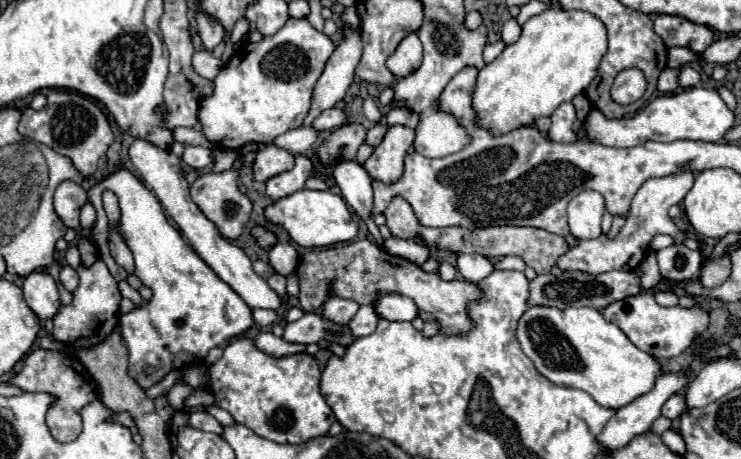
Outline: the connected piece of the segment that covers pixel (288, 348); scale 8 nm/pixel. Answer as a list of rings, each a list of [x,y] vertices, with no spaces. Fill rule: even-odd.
[[[260,332],[254,338],[254,346],[258,350],[262,350],[264,354],[272,356],[272,358],[282,358],[282,356],[290,356],[290,354],[298,354],[304,352],[306,346],[304,344],[290,344],[278,336],[274,336],[272,332]]]

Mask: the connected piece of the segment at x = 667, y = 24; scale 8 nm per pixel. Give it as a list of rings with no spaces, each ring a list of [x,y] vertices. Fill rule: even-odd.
[[[670,14],[654,16],[654,32],[662,36],[668,48],[686,46],[694,52],[704,52],[716,40],[712,28],[694,24],[682,16],[670,16]]]

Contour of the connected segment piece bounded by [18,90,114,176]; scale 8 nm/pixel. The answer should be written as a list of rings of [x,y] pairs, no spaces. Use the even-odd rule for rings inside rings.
[[[50,90],[46,108],[34,112],[32,108],[26,108],[22,112],[22,120],[18,126],[18,132],[26,138],[38,140],[52,150],[56,150],[62,156],[68,156],[74,164],[74,168],[82,176],[90,176],[96,172],[98,158],[104,156],[108,146],[114,142],[114,134],[110,130],[110,124],[106,116],[100,112],[100,108],[86,96],[78,92],[64,92],[64,90]]]

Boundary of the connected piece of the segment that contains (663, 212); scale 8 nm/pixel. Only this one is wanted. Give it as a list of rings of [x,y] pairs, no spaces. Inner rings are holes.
[[[684,170],[680,174],[646,180],[632,200],[630,214],[628,214],[626,224],[620,230],[620,234],[614,240],[610,240],[606,234],[602,234],[600,238],[594,238],[594,240],[580,240],[578,246],[570,248],[564,256],[560,256],[558,268],[580,270],[580,272],[588,272],[588,274],[604,274],[608,270],[636,272],[638,266],[642,264],[642,260],[646,258],[650,242],[656,234],[668,234],[674,238],[674,244],[682,244],[686,234],[672,222],[672,218],[668,216],[668,208],[672,204],[682,202],[686,192],[692,188],[692,182],[694,182],[694,174],[688,170]]]

